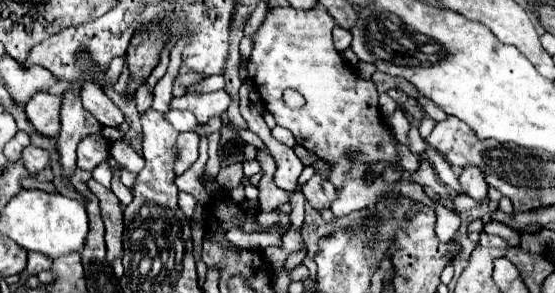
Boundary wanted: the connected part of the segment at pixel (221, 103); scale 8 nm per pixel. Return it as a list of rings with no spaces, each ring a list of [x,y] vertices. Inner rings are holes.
[[[221,89],[215,93],[187,93],[169,101],[171,109],[187,109],[203,125],[211,117],[221,117],[231,103],[231,97]]]

